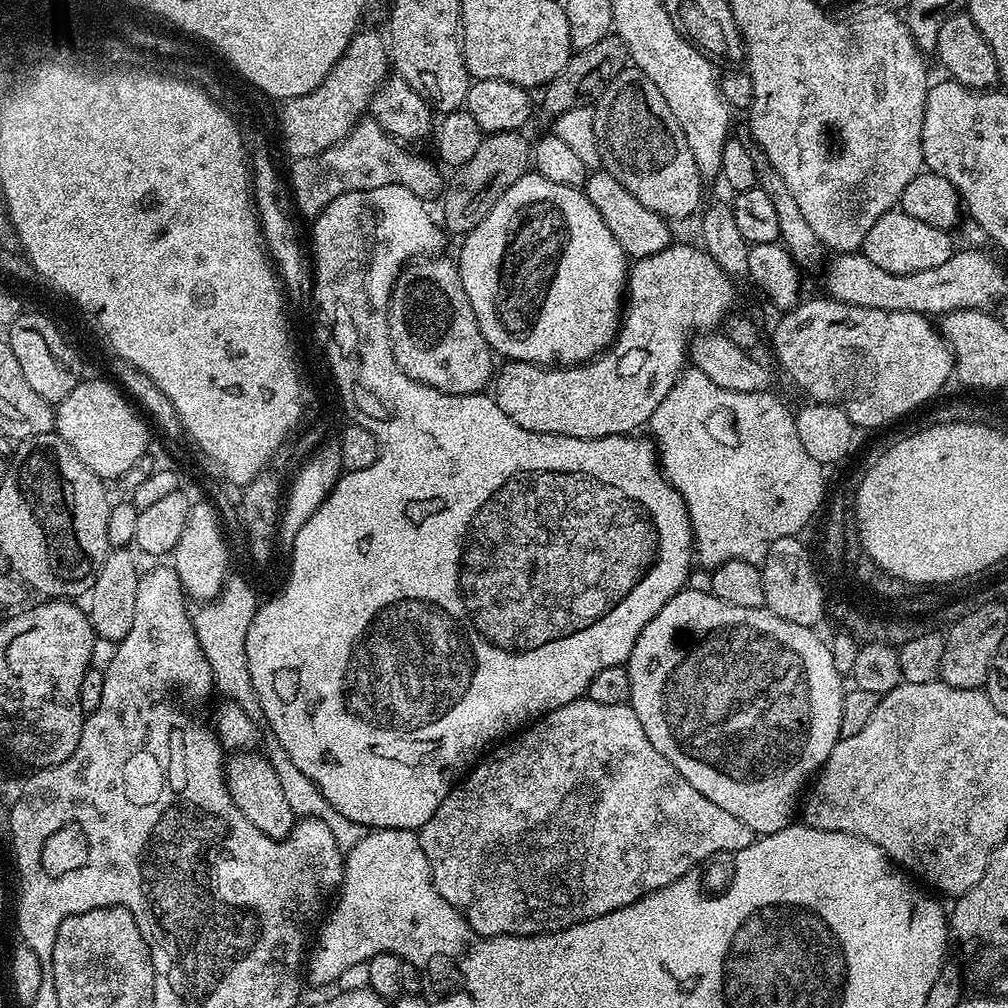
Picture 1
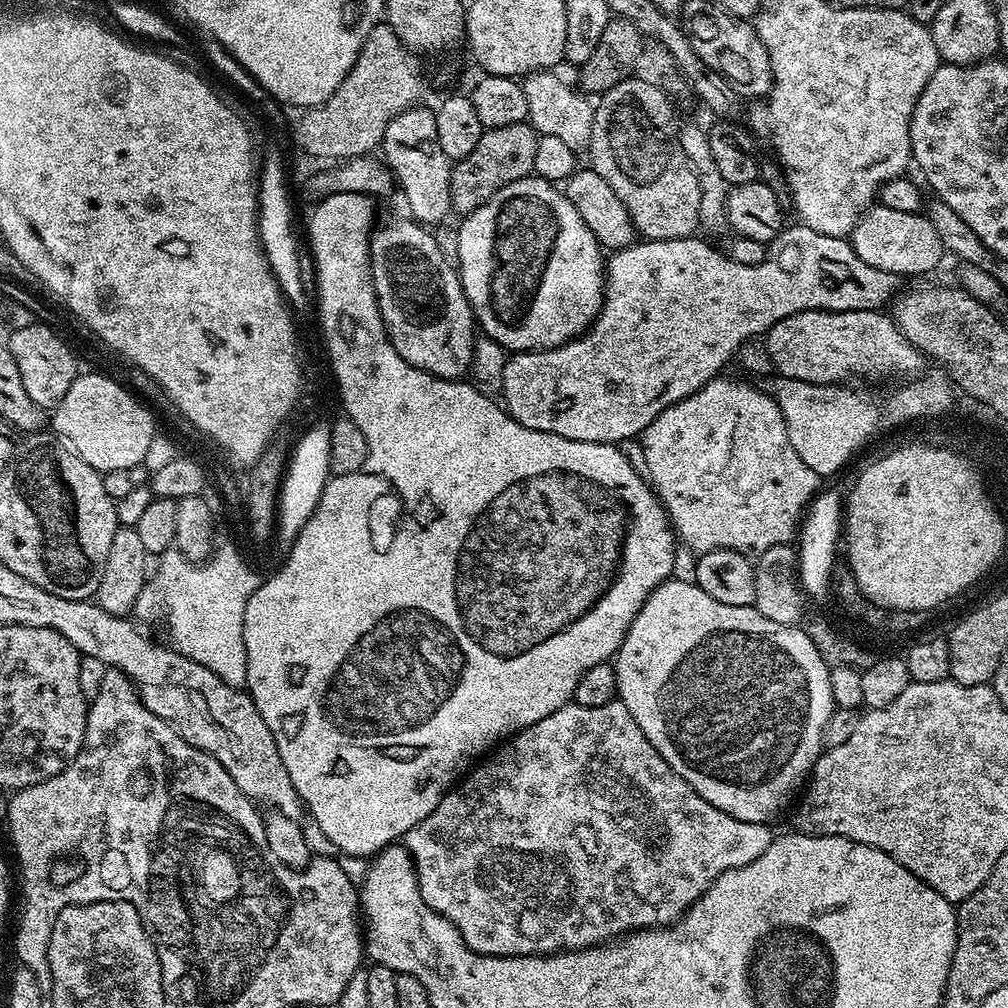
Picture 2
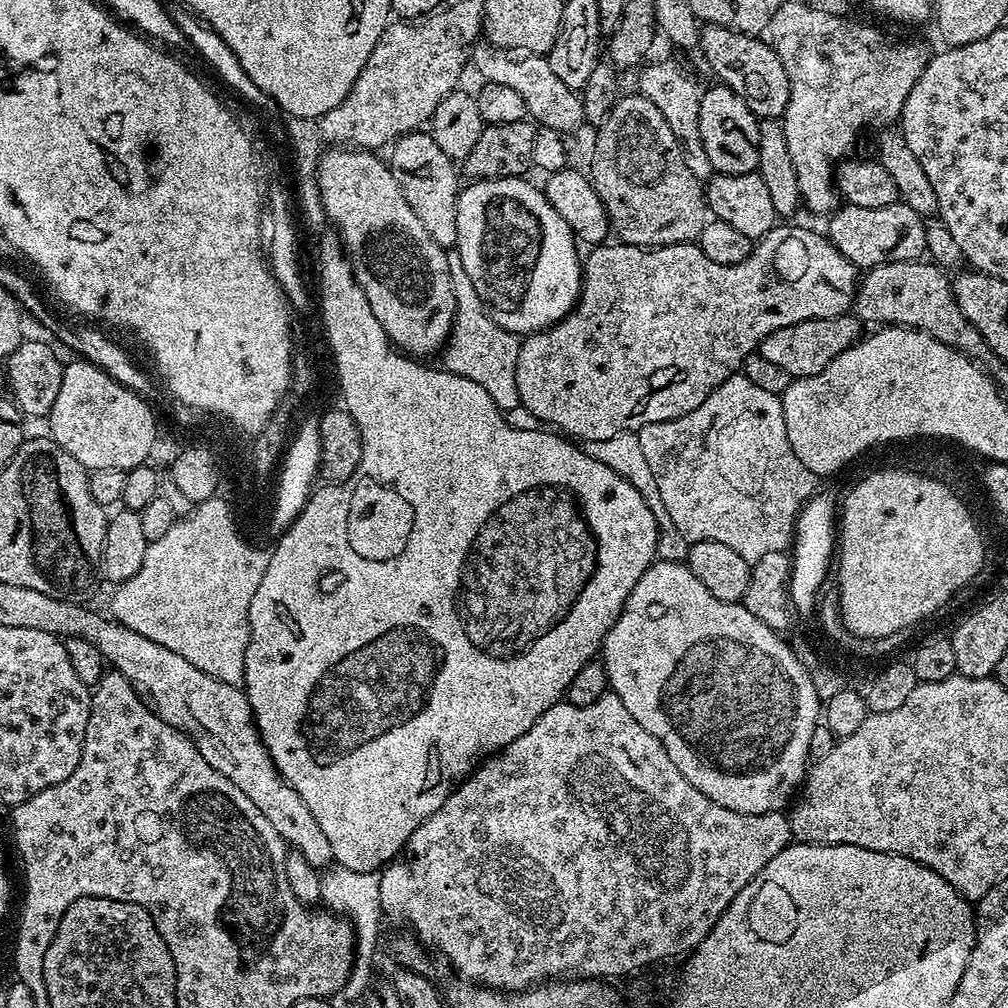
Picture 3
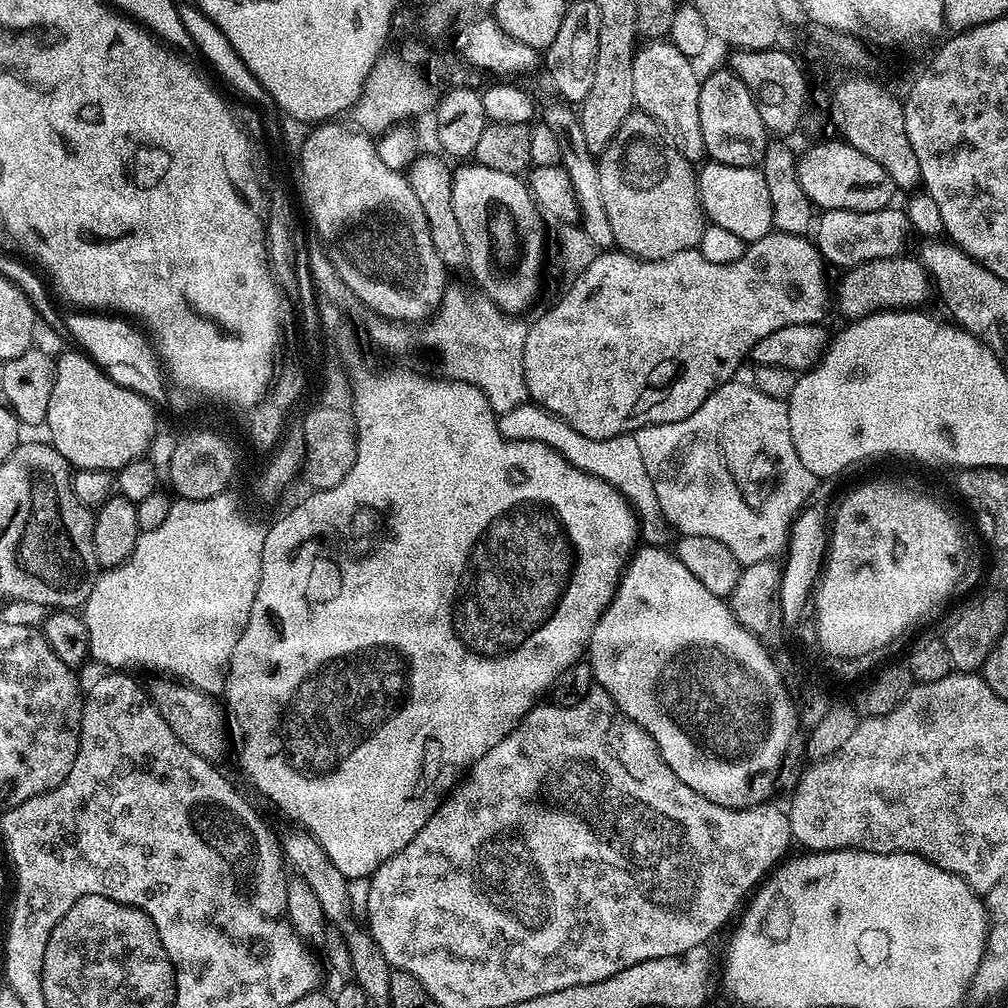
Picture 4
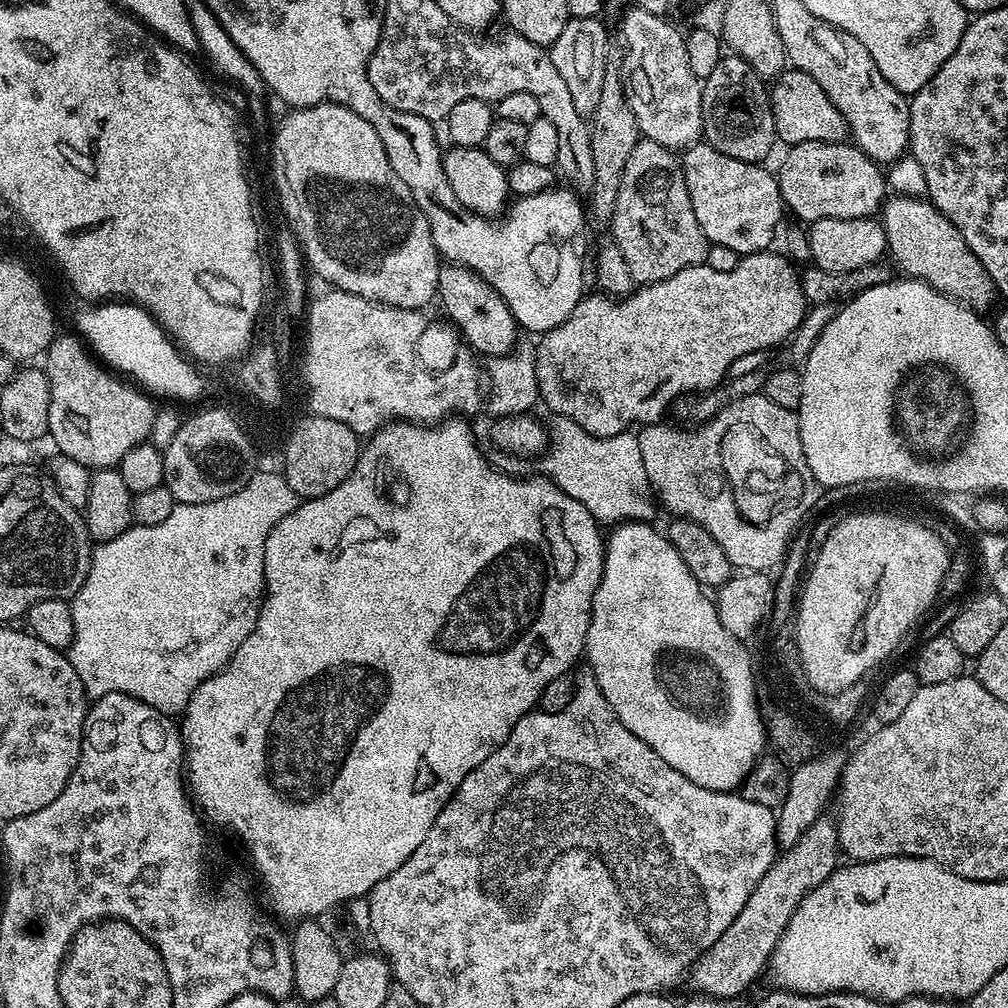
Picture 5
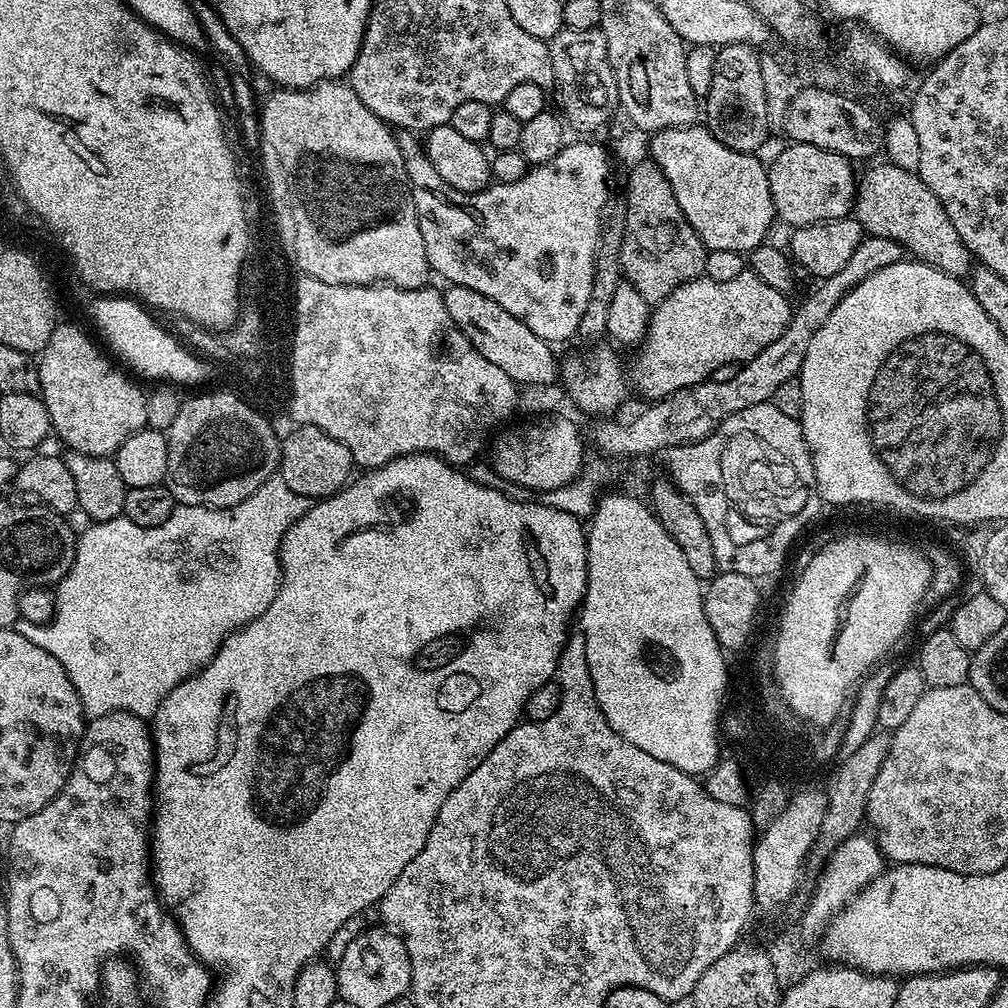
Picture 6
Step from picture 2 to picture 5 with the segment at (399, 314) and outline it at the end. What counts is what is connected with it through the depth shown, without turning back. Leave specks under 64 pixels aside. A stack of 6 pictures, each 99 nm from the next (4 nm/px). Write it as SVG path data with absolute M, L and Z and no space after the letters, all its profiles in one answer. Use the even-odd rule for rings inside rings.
M315 104L309 108L298 108L289 111L284 120L279 121L275 129L276 134L276 175L280 184L280 192L283 193L284 206L288 209L288 215L292 216L293 224L296 224L300 249L307 267L312 268L333 289L341 292L349 292L355 296L361 296L378 304L388 304L392 308L427 309L427 304L437 299L438 274L442 267L442 257L436 251L434 238L430 234L430 221L426 214L414 202L406 182L394 174L394 166L390 166L390 158L386 158L386 146L382 146L382 138L378 138L378 130L366 122L358 112L350 110L341 104Z

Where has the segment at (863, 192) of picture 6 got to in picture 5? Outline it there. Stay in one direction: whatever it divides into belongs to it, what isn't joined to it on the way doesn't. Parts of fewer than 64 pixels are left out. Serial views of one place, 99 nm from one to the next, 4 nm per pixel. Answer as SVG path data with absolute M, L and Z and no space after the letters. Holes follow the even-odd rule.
M892 194L884 201L878 219L886 230L887 255L896 259L905 277L922 280L934 290L964 304L973 312L987 313L998 293L986 266L978 262L974 250L966 246L966 238L958 234L958 226L950 222L927 199L919 196Z

